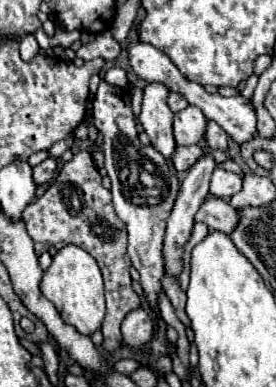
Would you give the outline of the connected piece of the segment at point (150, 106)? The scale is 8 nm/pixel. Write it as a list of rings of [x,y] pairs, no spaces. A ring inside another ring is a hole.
[[[149,83],[143,91],[145,91],[143,109],[139,115],[143,131],[149,135],[151,145],[167,159],[171,159],[175,149],[175,139],[171,129],[173,111],[167,105],[171,89],[165,83]]]

